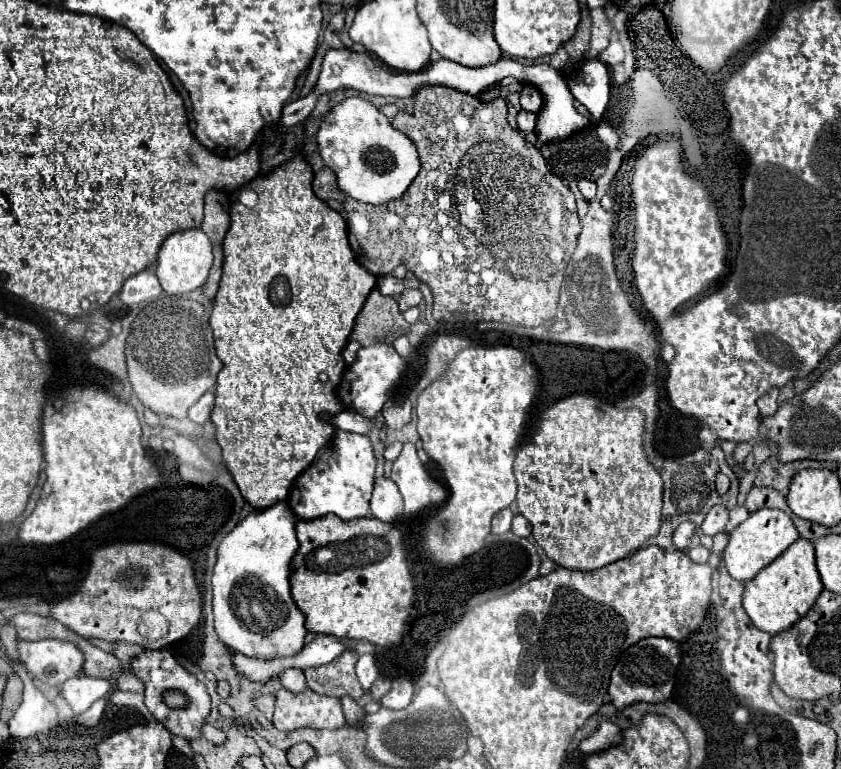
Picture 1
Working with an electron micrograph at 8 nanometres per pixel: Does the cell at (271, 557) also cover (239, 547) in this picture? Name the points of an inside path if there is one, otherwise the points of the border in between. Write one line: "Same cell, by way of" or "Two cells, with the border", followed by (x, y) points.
Same cell, by way of (240, 548)

